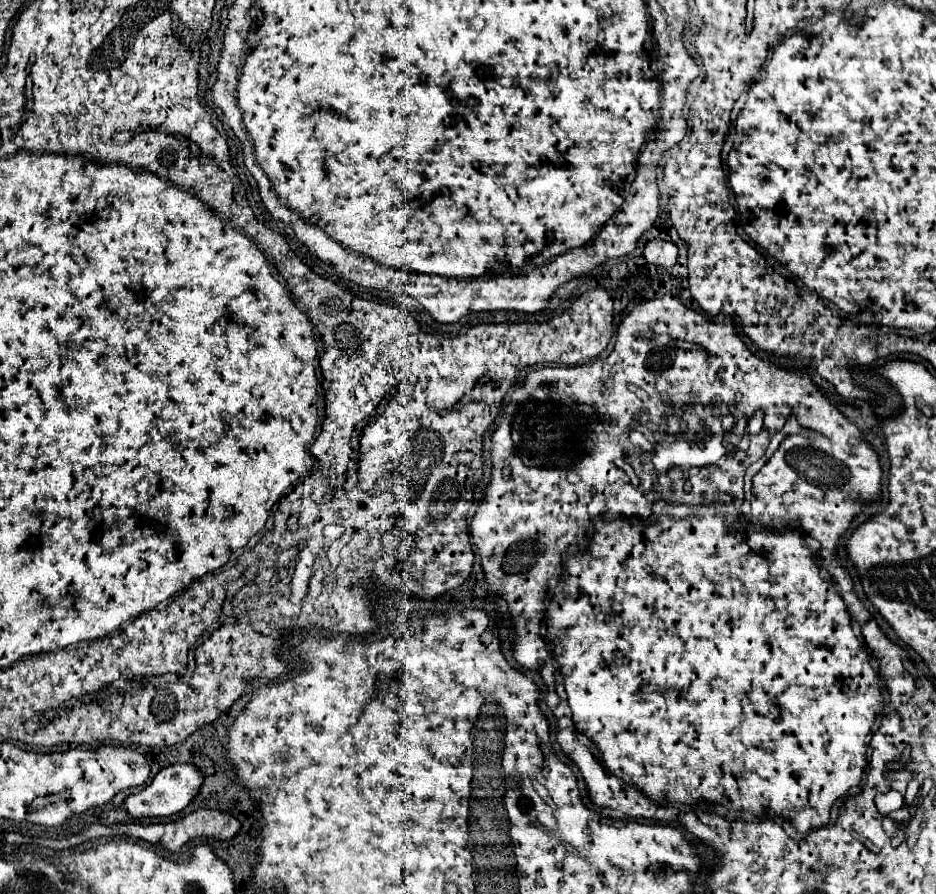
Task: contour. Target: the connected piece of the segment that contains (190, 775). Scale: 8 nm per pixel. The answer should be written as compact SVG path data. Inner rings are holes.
M173 764L163 768L149 786L145 786L141 792L127 796L125 800L125 808L133 818L153 818L153 816L171 816L181 812L191 800L193 796L199 792L203 784L203 778L199 774L197 768L189 766L189 764Z

